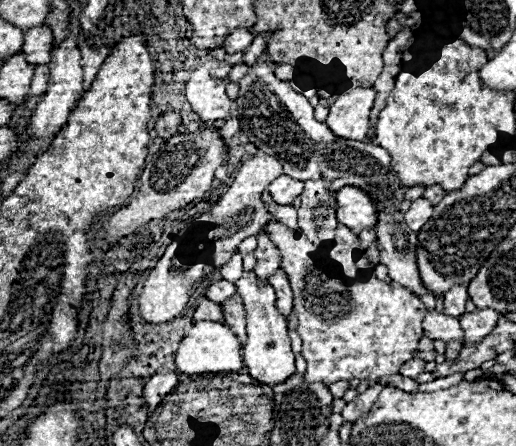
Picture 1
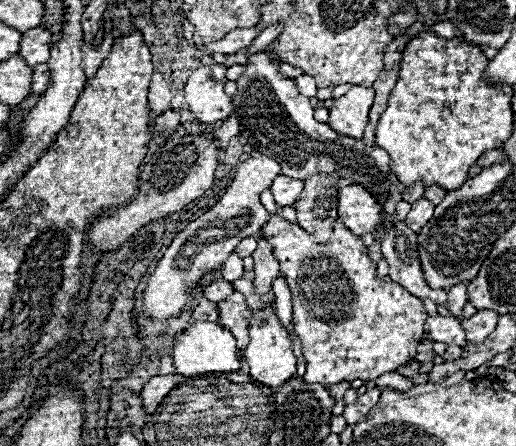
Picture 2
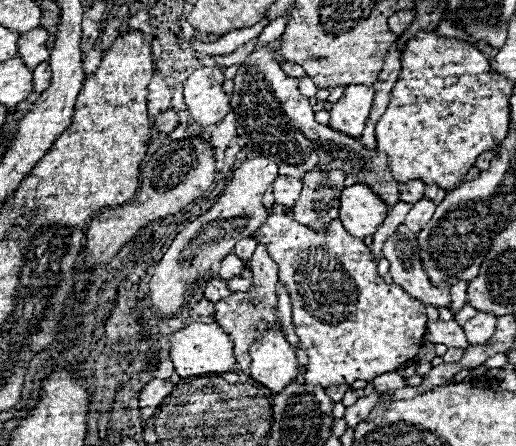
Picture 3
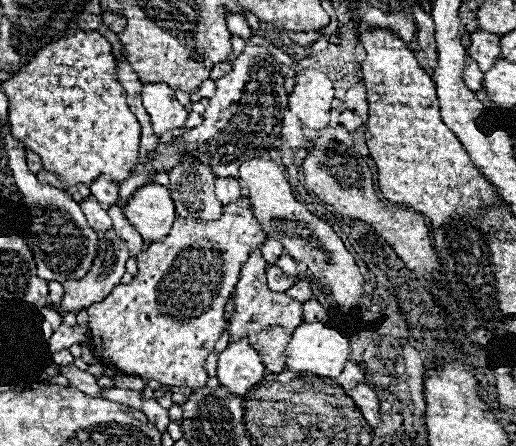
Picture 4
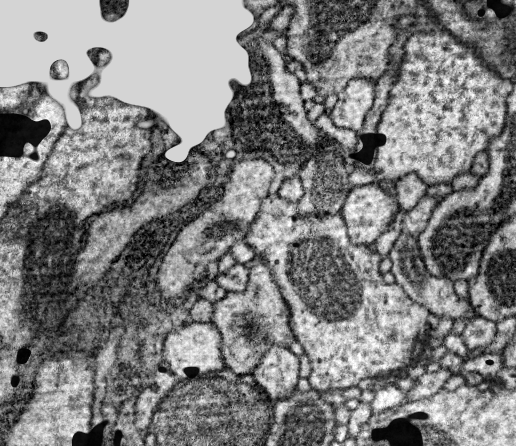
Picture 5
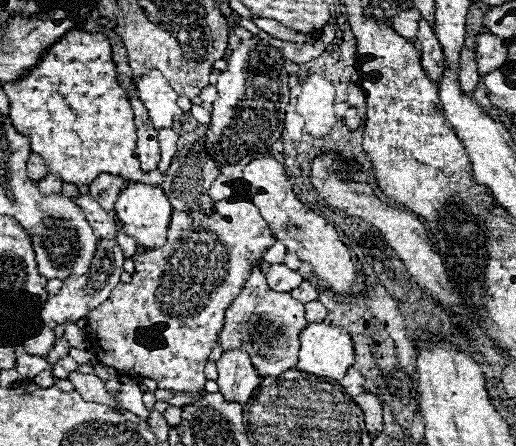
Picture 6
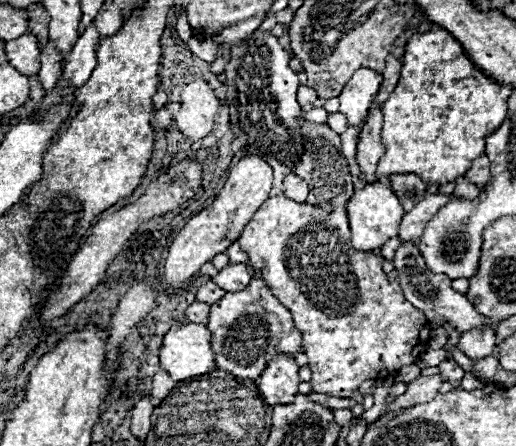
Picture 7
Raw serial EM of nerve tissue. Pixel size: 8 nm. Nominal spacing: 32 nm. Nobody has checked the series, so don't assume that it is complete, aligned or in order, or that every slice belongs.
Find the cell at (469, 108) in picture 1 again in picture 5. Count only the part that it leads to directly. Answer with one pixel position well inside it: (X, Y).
(449, 105)

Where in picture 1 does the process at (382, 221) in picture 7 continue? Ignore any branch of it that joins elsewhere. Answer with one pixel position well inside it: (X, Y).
(354, 209)

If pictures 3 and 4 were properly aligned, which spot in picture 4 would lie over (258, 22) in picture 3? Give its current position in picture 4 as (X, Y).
(257, 22)

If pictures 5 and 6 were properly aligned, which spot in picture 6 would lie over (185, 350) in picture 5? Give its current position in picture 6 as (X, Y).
(330, 350)

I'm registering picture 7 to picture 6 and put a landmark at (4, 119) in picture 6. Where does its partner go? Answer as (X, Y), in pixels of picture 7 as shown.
(511, 119)

